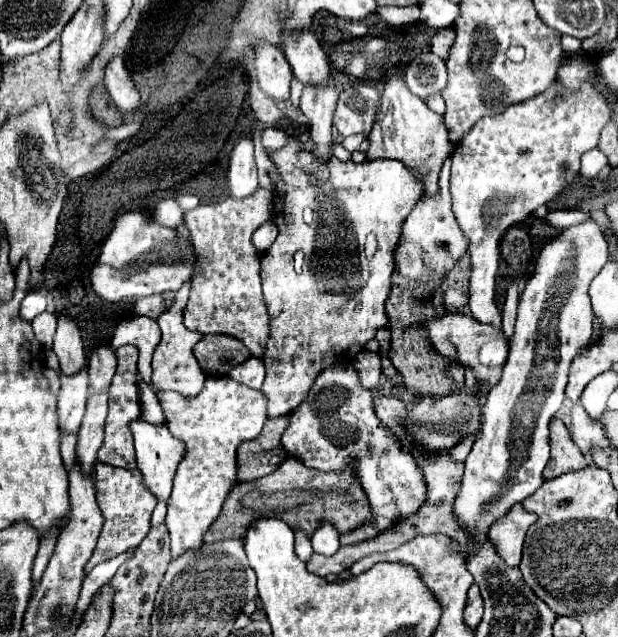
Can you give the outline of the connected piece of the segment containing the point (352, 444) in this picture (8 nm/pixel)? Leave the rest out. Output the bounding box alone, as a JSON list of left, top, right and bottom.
[282,364,426,544]

